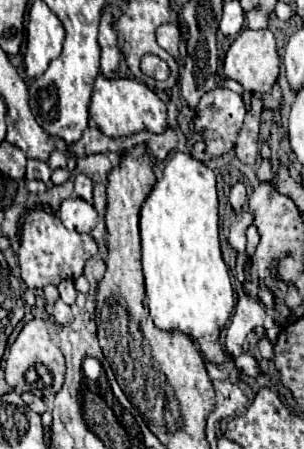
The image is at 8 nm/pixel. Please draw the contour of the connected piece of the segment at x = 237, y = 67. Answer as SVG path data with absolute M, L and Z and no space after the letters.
M247 28L237 36L237 40L227 50L223 74L227 78L237 80L245 90L255 92L255 94L263 94L263 92L269 92L271 86L275 84L275 80L279 76L279 66L281 66L281 60L277 54L277 40L275 40L273 32Z

